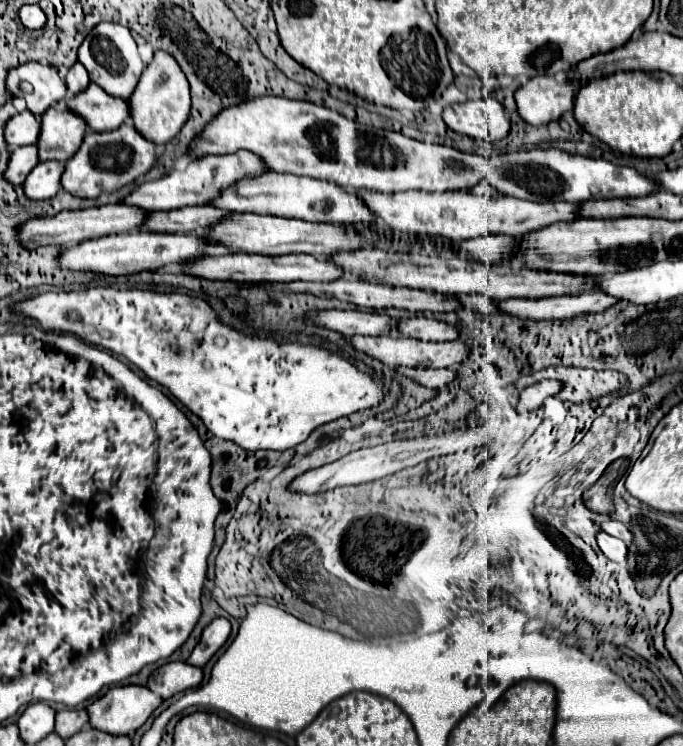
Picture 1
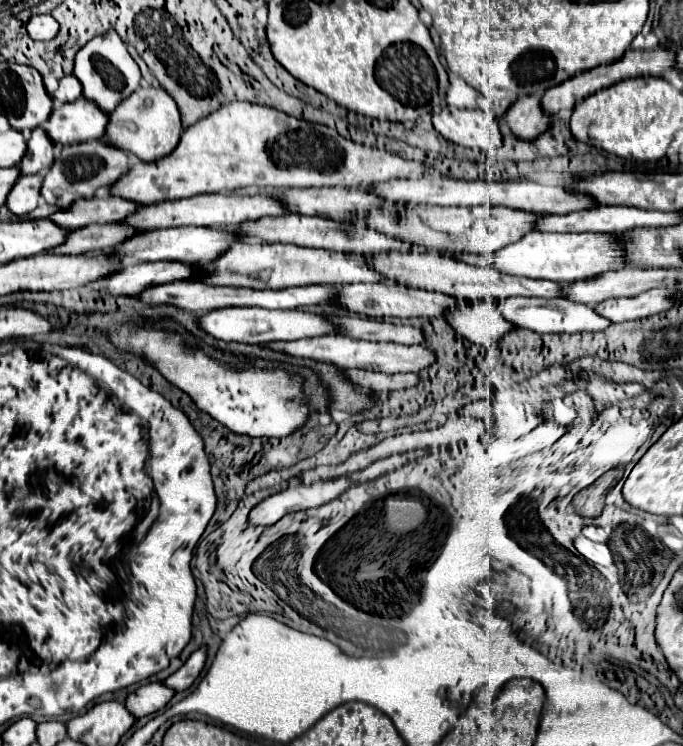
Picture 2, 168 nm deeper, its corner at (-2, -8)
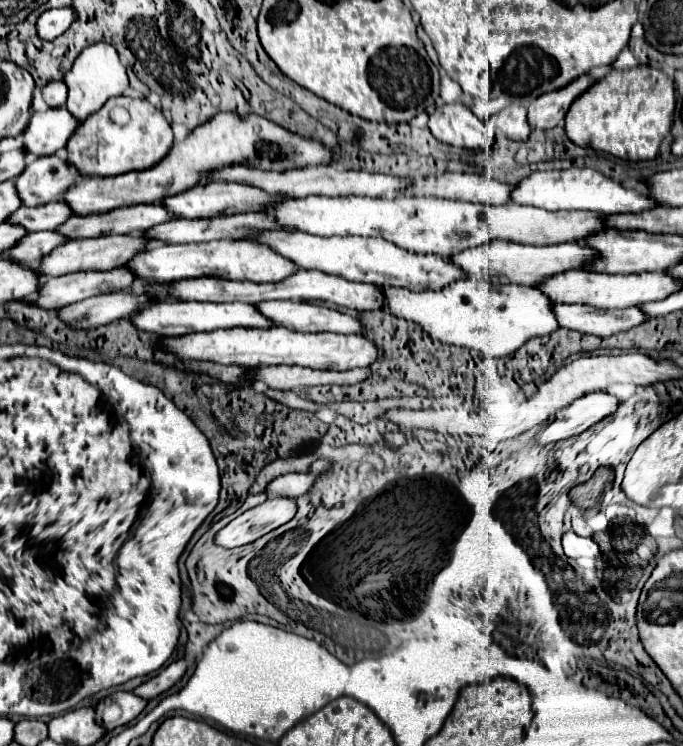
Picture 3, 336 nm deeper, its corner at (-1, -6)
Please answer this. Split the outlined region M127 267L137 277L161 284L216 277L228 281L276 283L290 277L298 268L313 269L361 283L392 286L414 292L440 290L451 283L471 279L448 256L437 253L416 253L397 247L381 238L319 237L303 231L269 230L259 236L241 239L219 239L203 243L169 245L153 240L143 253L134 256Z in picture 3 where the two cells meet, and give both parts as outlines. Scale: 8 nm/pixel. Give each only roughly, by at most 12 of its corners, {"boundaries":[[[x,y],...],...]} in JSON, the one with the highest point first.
{"boundaries":[[[269,230],[298,268],[414,292],[471,279],[381,238]],[[256,237],[169,245],[127,267],[161,284],[276,283],[298,271]]]}

